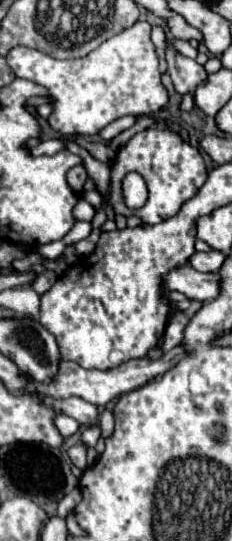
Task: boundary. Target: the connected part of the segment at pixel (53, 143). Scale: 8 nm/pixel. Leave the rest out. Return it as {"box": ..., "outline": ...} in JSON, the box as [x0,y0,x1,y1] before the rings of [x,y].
{"box":[28,139,64,155],"outline":[[[50,139],[50,141],[40,141],[36,147],[32,147],[28,153],[30,155],[54,155],[64,147],[62,139]]]}

